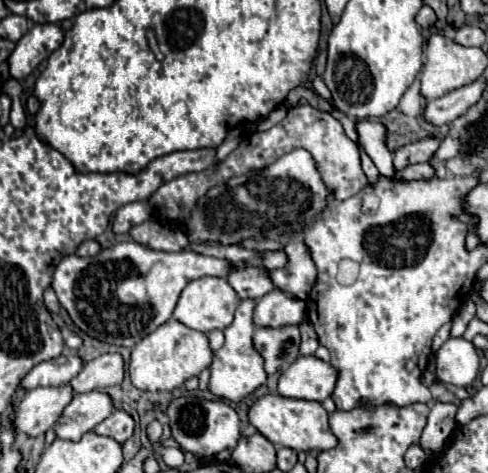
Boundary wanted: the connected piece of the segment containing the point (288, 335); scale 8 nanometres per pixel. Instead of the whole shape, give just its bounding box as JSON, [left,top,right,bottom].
[253,327,299,375]

